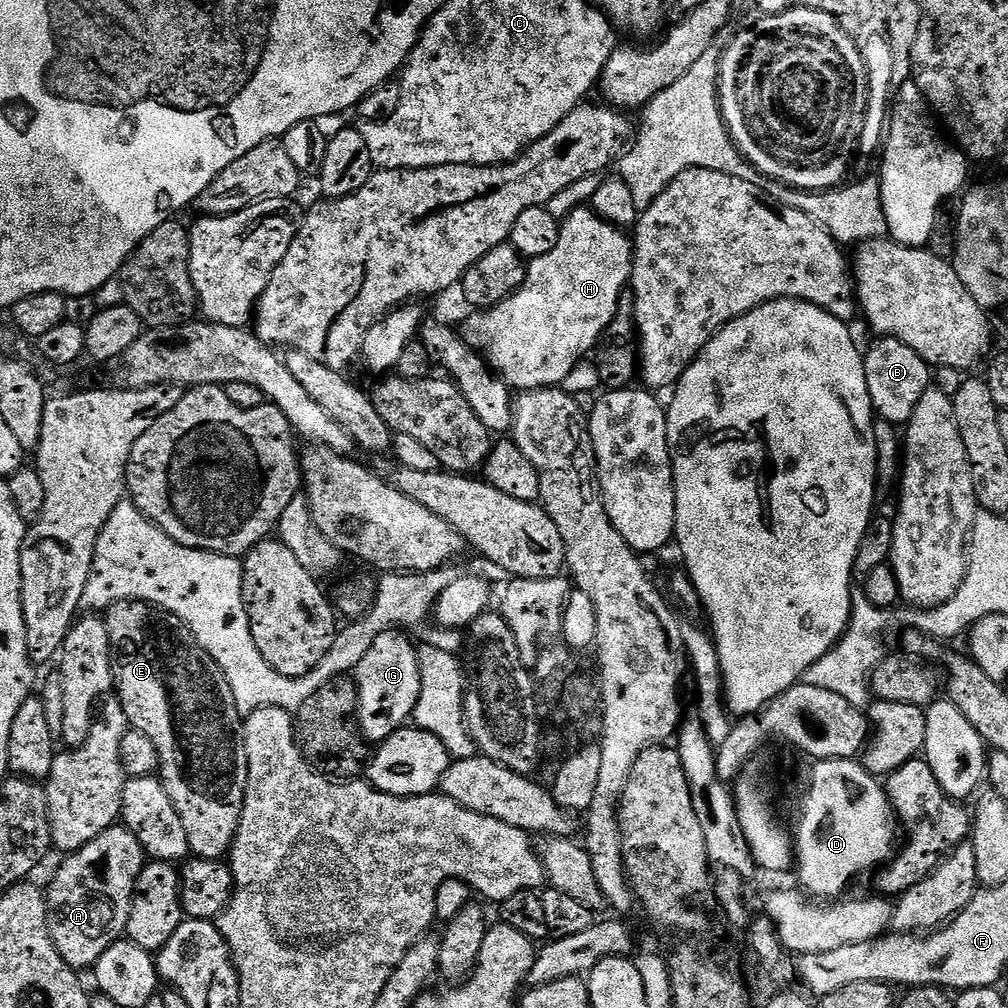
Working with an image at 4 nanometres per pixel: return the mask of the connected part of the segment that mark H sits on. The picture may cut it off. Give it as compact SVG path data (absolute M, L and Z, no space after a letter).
M591 207L575 208L564 217L560 225L558 246L554 246L550 254L535 257L527 265L524 285L501 304L471 313L473 316L462 327L464 340L488 361L488 367L499 375L509 389L531 390L560 386L576 364L595 349L606 326L610 326L620 305L620 296L632 279L633 247L633 241L625 229L617 228L609 220L603 220Z

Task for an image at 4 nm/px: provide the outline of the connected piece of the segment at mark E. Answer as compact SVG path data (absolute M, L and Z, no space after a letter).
M120 600L108 607L107 611L103 613L102 619L112 647L112 678L115 699L120 701L122 710L126 710L129 725L135 731L146 734L146 738L150 738L150 742L154 742L154 750L158 750L158 758L160 759L158 776L164 785L166 794L170 794L170 802L174 802L174 810L178 810L178 818L182 818L182 827L186 829L189 853L197 860L224 860L232 851L232 843L242 818L244 795L248 785L248 763L244 749L242 714L234 702L234 690L230 690L230 682L226 682L226 674L217 666L214 658L210 658L206 654L206 650L202 650L202 646L192 635L190 629L173 612L166 612L163 608L148 604L145 600Z

